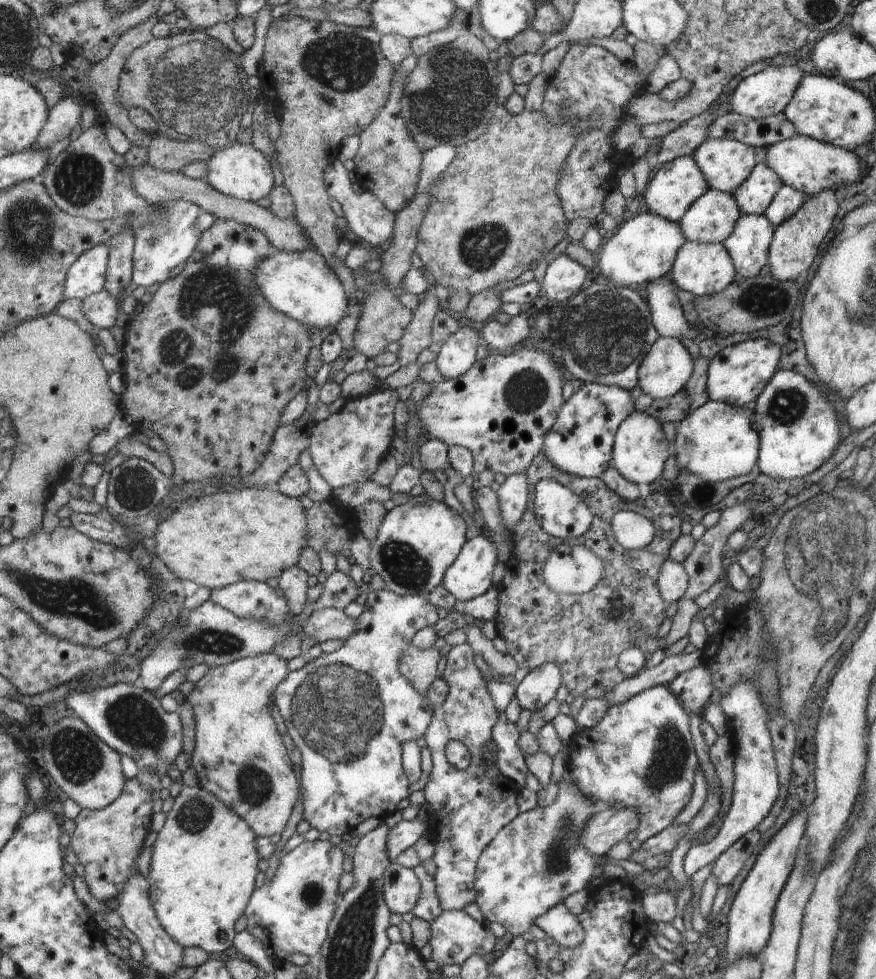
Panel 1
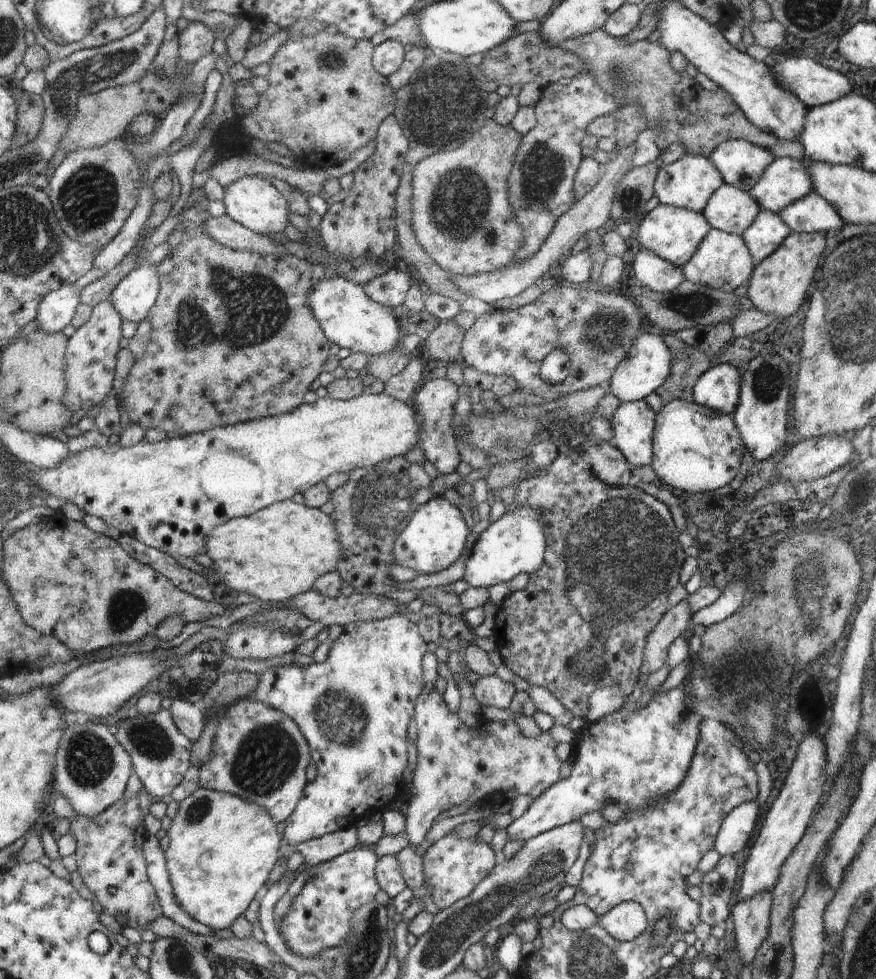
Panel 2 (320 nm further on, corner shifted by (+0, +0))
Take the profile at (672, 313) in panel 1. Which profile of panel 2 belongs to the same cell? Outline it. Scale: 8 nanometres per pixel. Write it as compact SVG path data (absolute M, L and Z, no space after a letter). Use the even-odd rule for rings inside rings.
M648 249L639 250L632 263L632 268L640 285L654 292L665 293L674 290L685 281L681 268L660 258Z

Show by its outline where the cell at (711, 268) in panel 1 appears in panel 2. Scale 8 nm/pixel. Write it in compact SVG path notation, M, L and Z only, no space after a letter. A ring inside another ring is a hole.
M710 229L694 256L681 269L686 281L700 283L724 293L732 293L738 286L748 282L755 265L756 262L741 236Z

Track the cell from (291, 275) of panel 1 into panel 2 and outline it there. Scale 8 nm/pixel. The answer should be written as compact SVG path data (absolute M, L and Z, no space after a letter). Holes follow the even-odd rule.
M346 278L320 279L308 297L308 302L328 340L340 348L370 356L383 355L401 346L404 336L392 309L372 300L358 283Z

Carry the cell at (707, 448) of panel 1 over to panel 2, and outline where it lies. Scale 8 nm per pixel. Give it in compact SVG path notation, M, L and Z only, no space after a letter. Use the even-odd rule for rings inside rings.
M687 400L666 403L655 416L653 459L657 478L688 496L701 496L732 482L746 451L733 417Z

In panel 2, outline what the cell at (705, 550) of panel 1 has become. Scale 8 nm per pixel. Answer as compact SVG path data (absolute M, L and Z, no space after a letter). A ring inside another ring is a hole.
M684 600L673 609L666 611L656 628L646 637L643 663L639 668L643 679L652 672L660 670L666 664L670 644L679 636L687 635L687 624L692 616L688 607L687 600Z

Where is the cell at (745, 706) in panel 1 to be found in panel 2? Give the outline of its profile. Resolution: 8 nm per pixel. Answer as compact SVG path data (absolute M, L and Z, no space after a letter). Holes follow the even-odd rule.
M754 801L742 803L726 816L715 838L715 849L721 856L734 856L746 848L756 830L758 806Z

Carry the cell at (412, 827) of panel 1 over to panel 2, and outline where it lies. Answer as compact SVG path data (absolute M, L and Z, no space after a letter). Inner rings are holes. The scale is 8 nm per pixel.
M355 848L315 864L300 893L292 899L289 912L275 920L286 948L302 958L311 958L326 948L340 947L352 932L353 917L359 908L374 901L381 889L375 879L378 859L372 849Z

